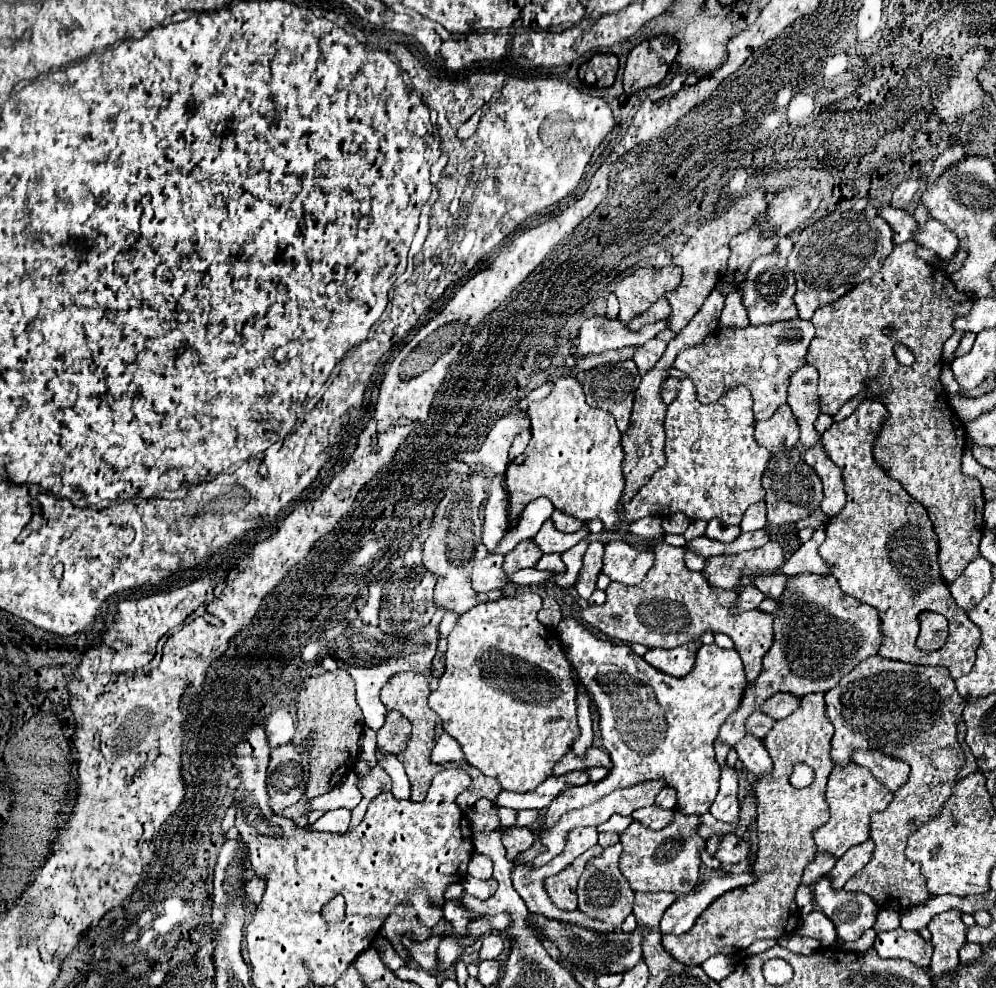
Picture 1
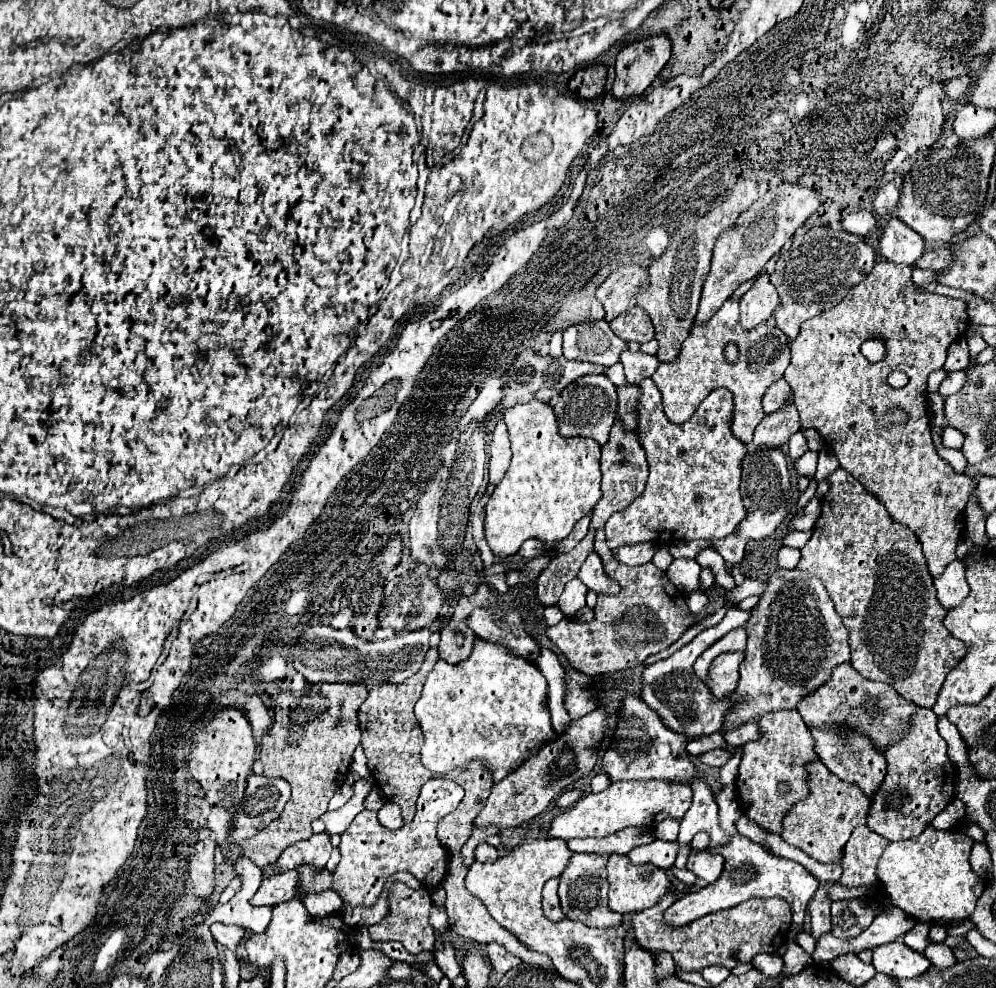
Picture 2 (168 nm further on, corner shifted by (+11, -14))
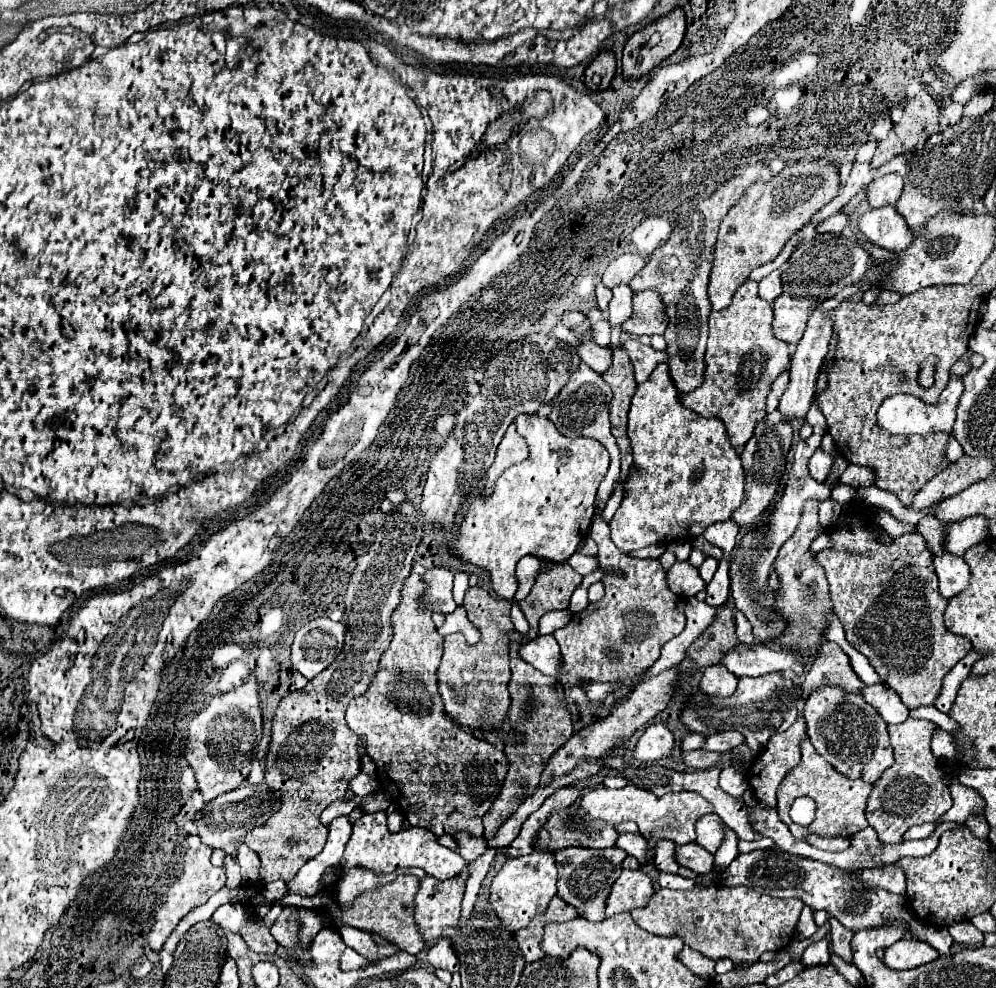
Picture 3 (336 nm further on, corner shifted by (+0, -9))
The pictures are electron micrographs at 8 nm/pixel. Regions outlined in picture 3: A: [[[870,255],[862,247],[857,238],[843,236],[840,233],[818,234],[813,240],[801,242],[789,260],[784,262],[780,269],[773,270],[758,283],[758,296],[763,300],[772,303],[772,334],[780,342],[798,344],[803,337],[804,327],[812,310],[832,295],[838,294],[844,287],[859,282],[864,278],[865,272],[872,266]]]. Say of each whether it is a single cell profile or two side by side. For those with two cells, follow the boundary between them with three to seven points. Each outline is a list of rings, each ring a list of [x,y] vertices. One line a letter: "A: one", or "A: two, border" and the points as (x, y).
A: two, border (781, 268), (781, 290), (772, 302)

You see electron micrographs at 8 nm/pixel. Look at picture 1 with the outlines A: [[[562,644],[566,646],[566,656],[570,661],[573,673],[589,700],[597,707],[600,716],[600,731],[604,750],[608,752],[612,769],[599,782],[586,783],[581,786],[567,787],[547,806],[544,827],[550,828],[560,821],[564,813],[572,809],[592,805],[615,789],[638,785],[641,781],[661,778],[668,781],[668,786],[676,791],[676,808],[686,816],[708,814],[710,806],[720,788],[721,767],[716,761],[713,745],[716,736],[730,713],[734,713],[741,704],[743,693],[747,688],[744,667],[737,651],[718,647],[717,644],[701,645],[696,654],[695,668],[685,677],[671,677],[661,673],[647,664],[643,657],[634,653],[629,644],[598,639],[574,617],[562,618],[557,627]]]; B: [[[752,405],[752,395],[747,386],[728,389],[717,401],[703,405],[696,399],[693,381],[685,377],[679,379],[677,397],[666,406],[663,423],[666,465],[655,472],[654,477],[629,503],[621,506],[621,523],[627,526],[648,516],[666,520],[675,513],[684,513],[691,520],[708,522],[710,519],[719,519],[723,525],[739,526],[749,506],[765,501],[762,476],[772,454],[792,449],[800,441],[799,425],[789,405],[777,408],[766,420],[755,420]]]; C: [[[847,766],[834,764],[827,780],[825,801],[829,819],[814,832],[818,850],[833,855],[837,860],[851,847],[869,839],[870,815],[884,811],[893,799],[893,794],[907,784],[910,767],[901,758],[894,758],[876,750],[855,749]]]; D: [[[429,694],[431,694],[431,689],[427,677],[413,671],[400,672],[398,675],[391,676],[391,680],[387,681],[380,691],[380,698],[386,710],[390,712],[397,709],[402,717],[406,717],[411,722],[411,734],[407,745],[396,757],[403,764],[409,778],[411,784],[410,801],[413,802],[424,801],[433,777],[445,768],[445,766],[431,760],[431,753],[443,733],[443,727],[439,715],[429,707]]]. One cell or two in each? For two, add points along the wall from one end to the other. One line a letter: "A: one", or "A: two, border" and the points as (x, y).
A: one
B: two, border (756, 420), (753, 431), (754, 438), (771, 454)
C: two, border (852, 762), (864, 766), (894, 793)
D: one

